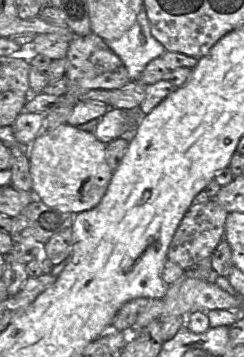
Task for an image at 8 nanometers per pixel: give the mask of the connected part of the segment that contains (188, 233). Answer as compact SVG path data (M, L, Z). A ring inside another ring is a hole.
M212 198L206 203L192 204L175 231L168 249L167 259L183 270L188 270L199 261L211 257L217 245L224 238L227 215L228 212Z

